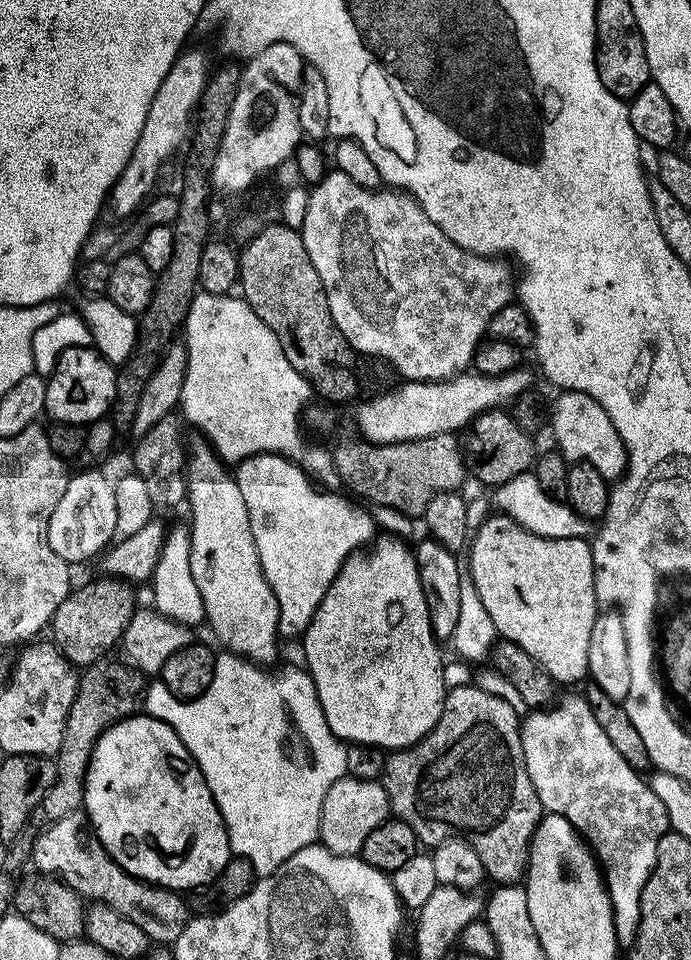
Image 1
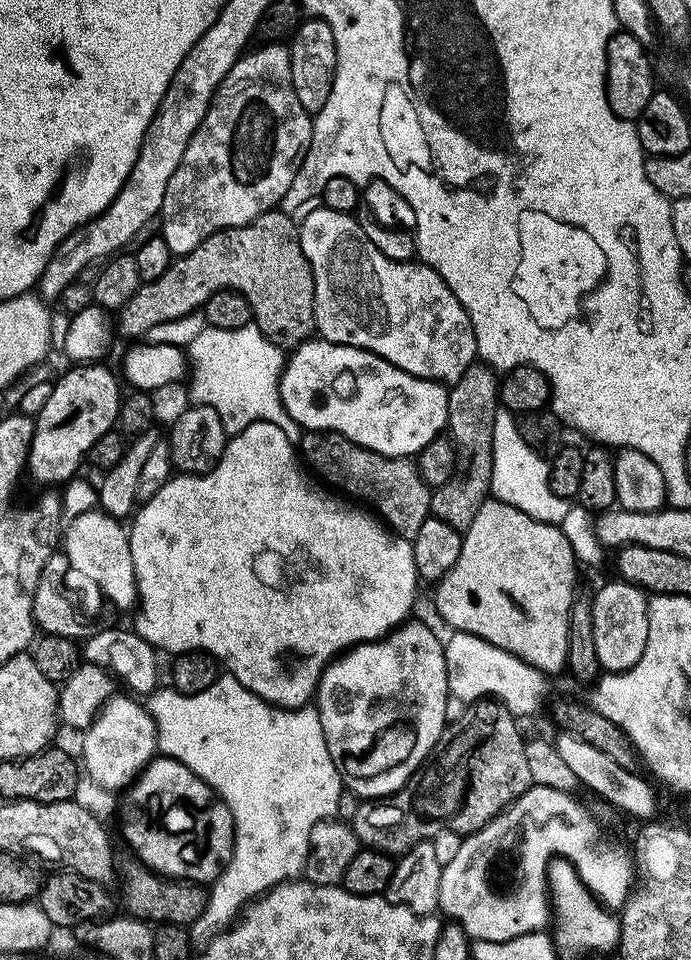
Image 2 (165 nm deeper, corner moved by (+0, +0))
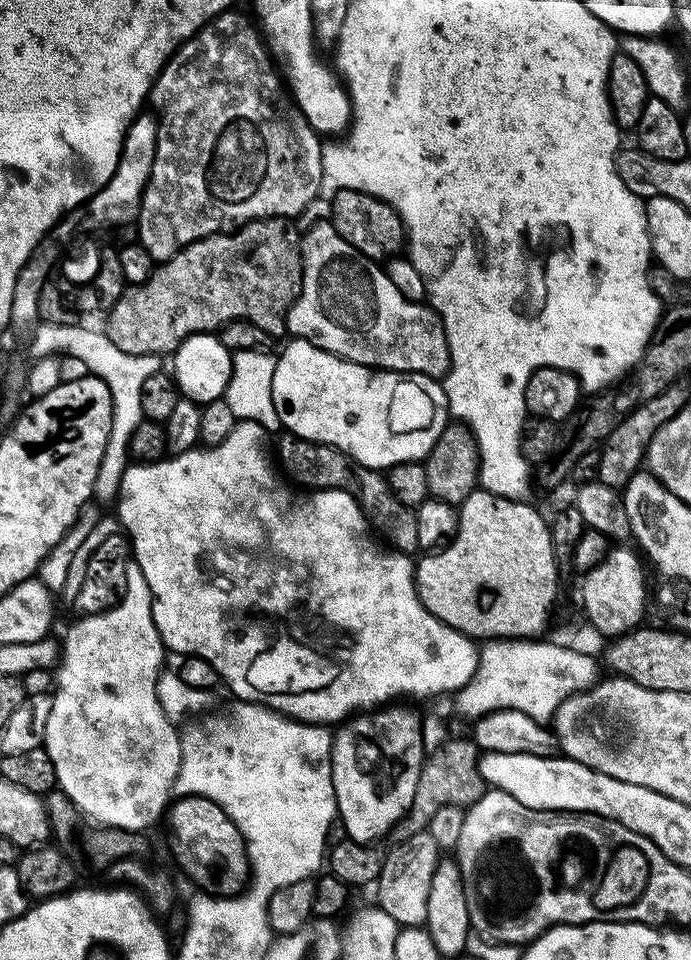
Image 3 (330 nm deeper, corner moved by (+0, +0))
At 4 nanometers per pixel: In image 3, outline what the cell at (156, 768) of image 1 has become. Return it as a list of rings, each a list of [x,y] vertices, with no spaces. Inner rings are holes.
[[[181,796],[167,809],[167,820],[172,831],[172,852],[185,874],[200,887],[197,889],[214,896],[243,893],[250,880],[248,846],[236,823],[213,800],[204,796]]]

